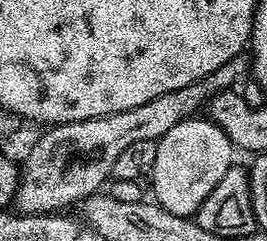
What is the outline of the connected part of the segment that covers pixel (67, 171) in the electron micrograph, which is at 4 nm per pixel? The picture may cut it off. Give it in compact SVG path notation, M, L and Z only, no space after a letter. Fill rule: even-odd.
M239 53L227 60L223 68L215 68L215 72L211 72L203 80L187 84L187 88L179 88L175 92L163 92L163 96L155 96L155 100L139 104L139 108L127 108L127 112L115 112L91 120L48 127L44 131L46 134L30 148L25 166L23 162L20 167L16 209L23 214L51 214L68 211L68 206L76 207L86 198L98 193L110 181L115 159L131 144L136 144L139 140L156 142L158 138L171 132L175 124L194 117L200 111L197 109L200 106L202 109L214 96L234 89L250 70L250 59L244 53Z

